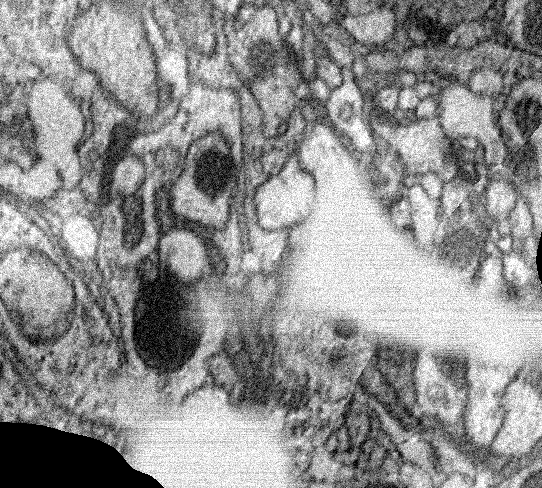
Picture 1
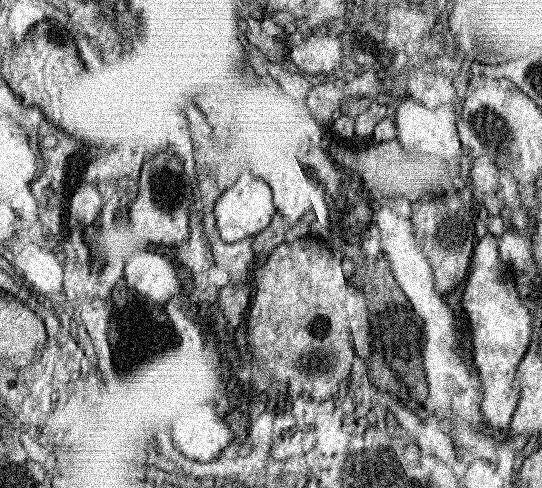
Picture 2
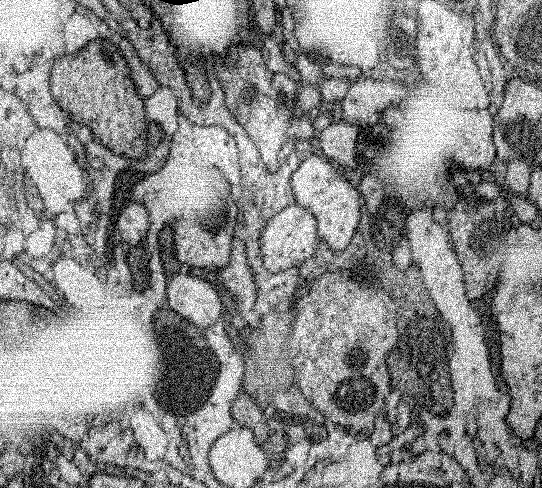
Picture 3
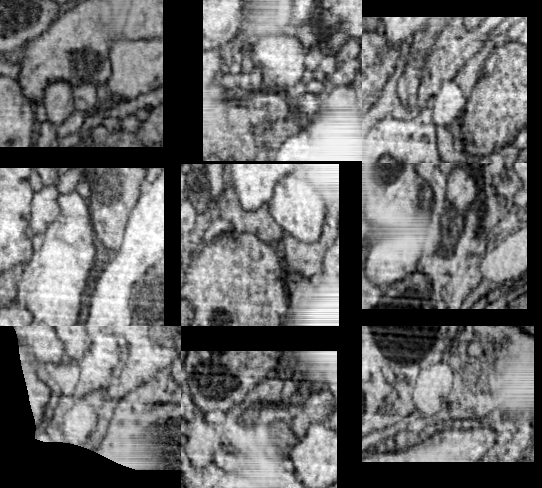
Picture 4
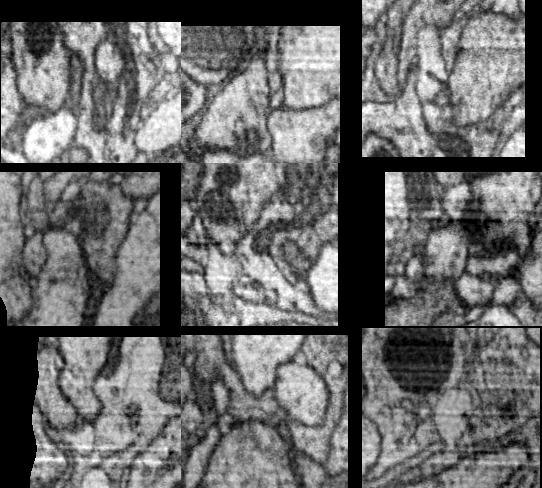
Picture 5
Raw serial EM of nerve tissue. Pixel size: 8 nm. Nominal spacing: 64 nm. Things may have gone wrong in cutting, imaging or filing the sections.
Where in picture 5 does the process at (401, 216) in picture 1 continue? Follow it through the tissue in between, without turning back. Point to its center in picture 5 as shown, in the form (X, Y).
(190, 419)

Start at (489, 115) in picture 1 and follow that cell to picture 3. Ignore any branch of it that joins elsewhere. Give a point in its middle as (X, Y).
(465, 137)

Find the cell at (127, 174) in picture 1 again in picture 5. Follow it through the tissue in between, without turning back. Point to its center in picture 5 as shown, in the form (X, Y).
(110, 63)

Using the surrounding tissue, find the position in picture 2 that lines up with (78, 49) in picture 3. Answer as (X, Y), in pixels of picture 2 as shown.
(26, 28)

